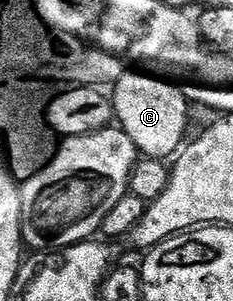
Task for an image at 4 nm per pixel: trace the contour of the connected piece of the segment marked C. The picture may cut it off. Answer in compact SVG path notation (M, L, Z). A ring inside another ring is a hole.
M122 73L112 87L111 101L120 129L131 136L138 151L146 159L169 160L182 149L186 141L191 103L180 85L161 78L152 78L149 74Z

